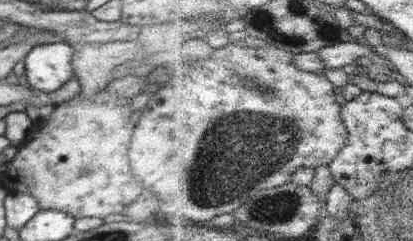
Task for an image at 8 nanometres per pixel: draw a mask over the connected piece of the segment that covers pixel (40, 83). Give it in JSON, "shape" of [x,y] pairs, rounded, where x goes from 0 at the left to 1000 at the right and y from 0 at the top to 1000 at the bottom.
{"shape":[[[162,174],[85,187],[58,241],[70,361],[80,361],[80,369],[104,386],[123,386],[153,361],[167,324],[179,311],[174,241],[182,207],[184,187],[172,187]]]}

